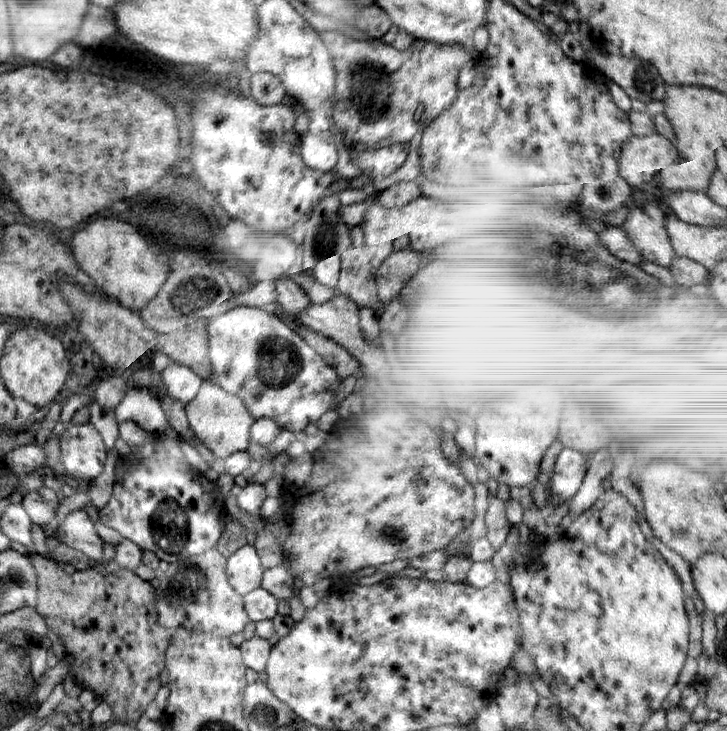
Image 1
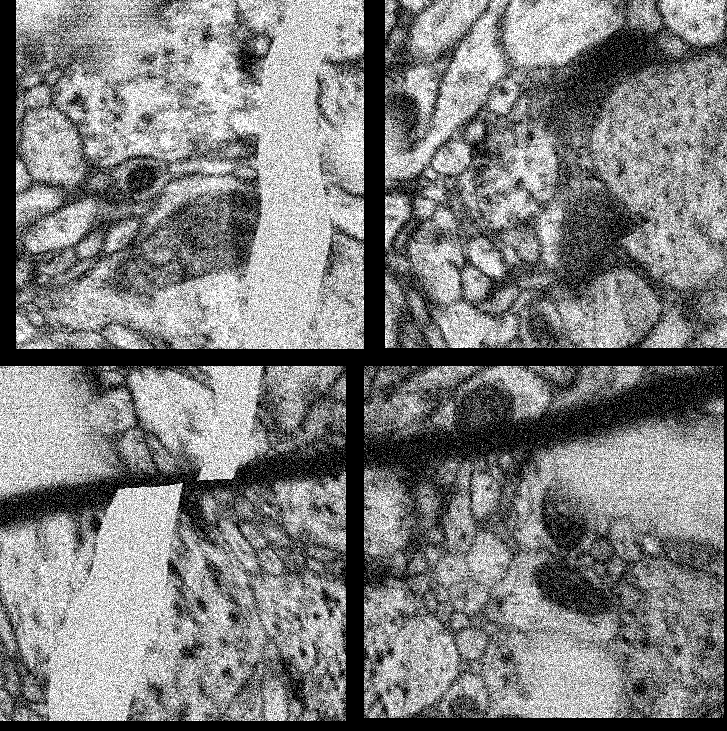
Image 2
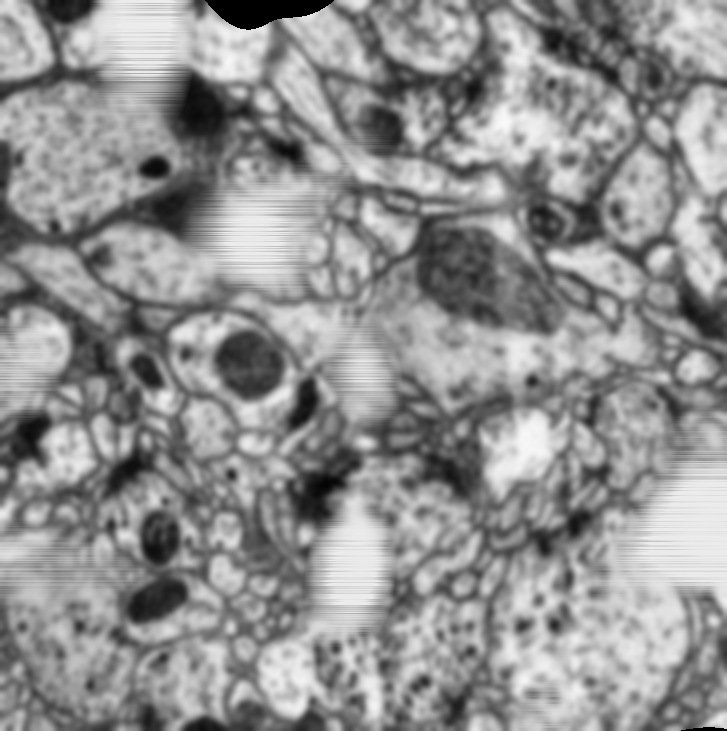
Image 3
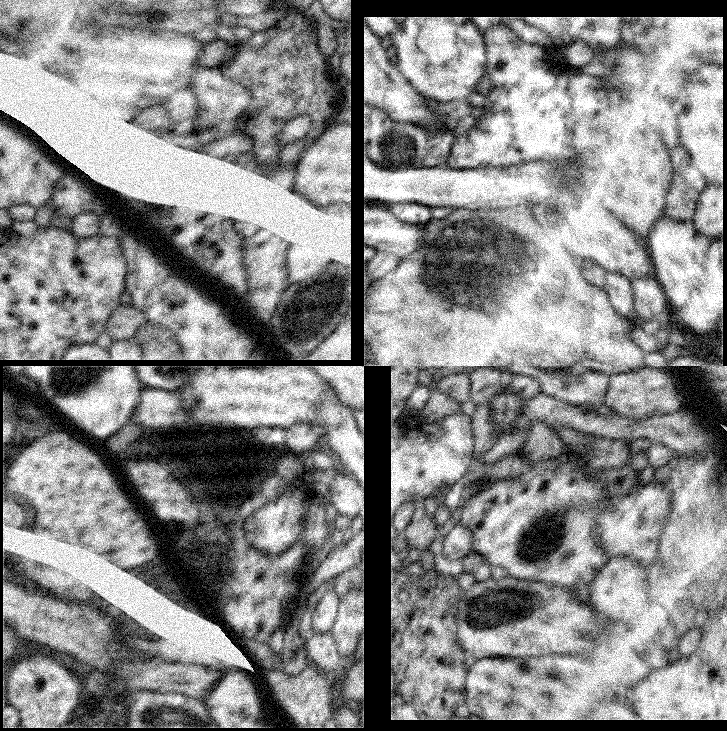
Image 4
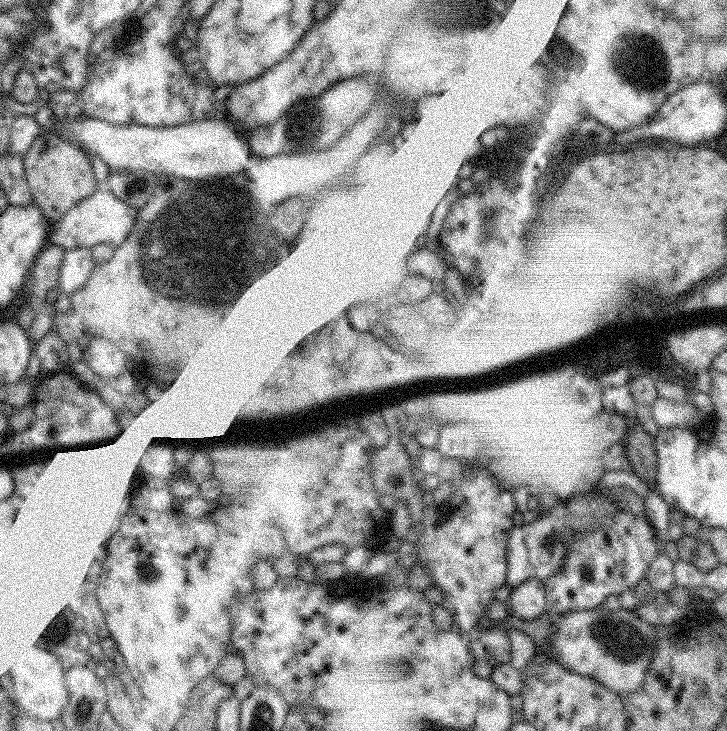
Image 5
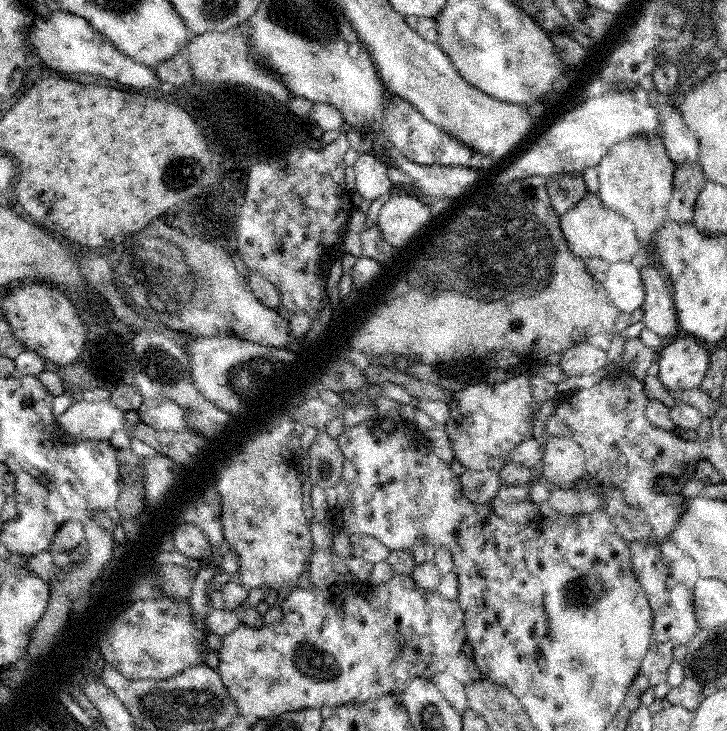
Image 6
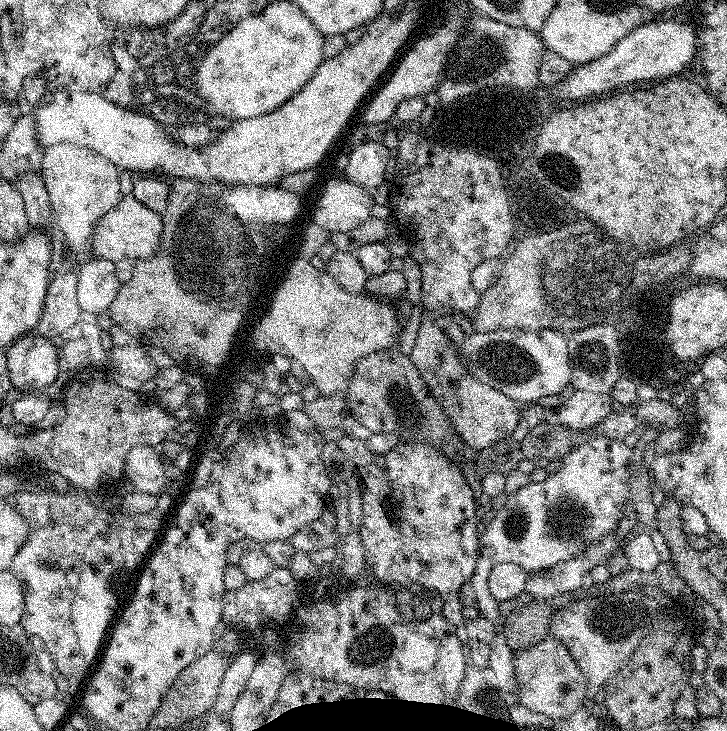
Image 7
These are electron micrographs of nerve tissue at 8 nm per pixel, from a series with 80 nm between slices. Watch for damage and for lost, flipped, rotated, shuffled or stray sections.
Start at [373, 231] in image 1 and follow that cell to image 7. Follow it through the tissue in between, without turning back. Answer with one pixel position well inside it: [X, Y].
[338, 206]

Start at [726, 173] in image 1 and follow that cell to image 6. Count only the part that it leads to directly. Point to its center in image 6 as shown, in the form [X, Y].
[689, 179]

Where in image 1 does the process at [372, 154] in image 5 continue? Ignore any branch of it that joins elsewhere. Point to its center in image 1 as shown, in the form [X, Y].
[319, 151]

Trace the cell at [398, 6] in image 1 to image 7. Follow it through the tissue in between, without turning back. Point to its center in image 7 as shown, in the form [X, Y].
[267, 56]

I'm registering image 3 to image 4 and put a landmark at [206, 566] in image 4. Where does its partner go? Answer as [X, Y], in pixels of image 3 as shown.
[197, 197]

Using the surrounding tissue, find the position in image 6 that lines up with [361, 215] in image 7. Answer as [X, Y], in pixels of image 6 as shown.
[381, 230]

